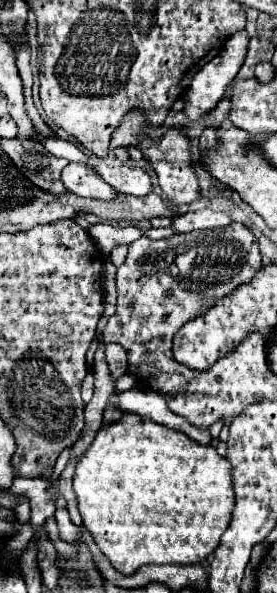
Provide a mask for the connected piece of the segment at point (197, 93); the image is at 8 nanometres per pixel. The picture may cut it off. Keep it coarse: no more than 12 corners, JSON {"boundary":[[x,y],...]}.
{"boundary":[[247,33],[231,35],[185,93],[189,119],[211,111],[247,55]]}

